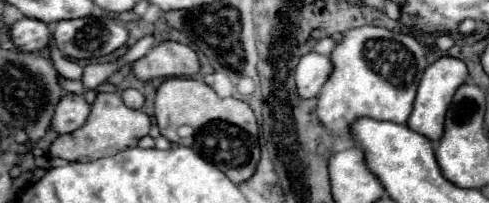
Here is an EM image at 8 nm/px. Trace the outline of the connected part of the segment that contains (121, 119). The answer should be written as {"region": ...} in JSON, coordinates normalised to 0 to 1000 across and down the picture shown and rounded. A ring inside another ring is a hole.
{"region":[[[202,458],[198,498],[186,527],[186,567],[170,626],[149,655],[121,665],[117,695],[100,734],[100,773],[125,773],[153,803],[182,803],[207,773],[227,773],[256,734],[280,724],[280,695],[305,655],[309,586],[292,547],[276,547],[252,517],[247,478],[235,458]]]}

